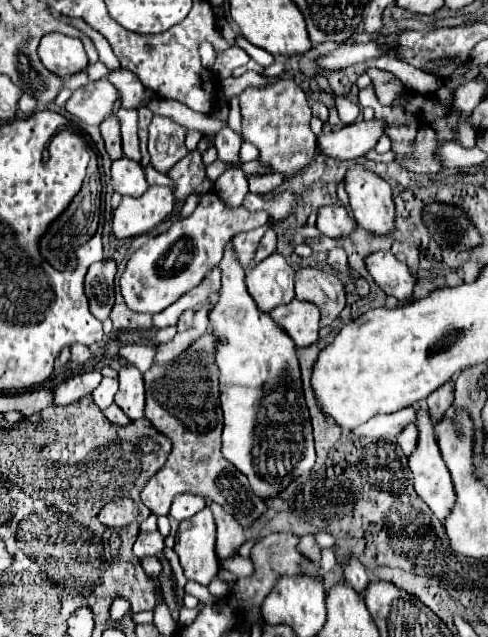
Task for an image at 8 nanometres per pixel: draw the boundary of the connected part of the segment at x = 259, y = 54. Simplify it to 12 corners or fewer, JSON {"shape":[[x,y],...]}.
{"shape":[[240,33],[236,45],[242,47],[258,65],[268,67],[274,57],[248,43]]}

